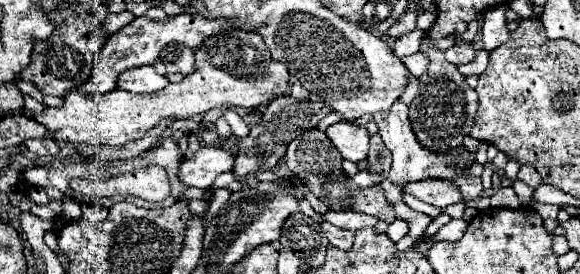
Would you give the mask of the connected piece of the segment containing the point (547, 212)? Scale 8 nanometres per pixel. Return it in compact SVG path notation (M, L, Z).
M530 199L530 207L542 215L546 229L550 231L550 234L553 234L554 232L552 231L554 231L554 227L558 227L558 219L556 219L556 215L558 215L560 207L558 207L558 205L544 205L544 203L536 201L536 199Z

